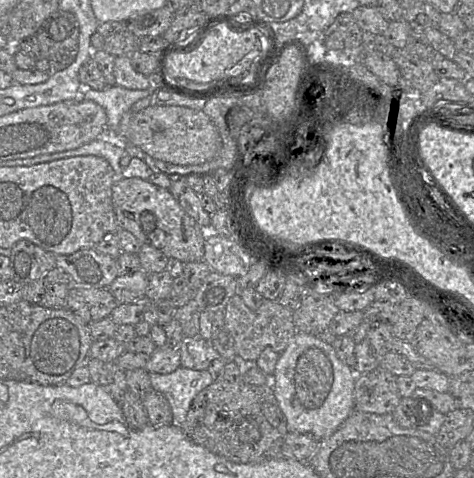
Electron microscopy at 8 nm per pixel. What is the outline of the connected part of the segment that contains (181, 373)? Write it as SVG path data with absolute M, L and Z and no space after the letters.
M180 366L169 374L148 373L152 389L163 395L171 408L172 424L181 426L186 420L195 396L214 383L208 370L192 370Z

